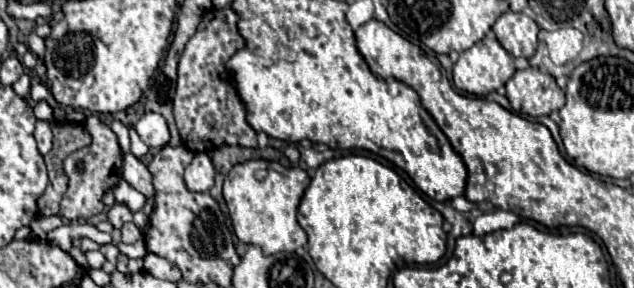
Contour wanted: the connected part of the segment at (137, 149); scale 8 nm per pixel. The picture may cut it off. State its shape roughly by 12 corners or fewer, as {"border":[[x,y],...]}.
{"border":[[128,128],[132,154],[146,156],[148,146],[140,140],[134,128]]}

